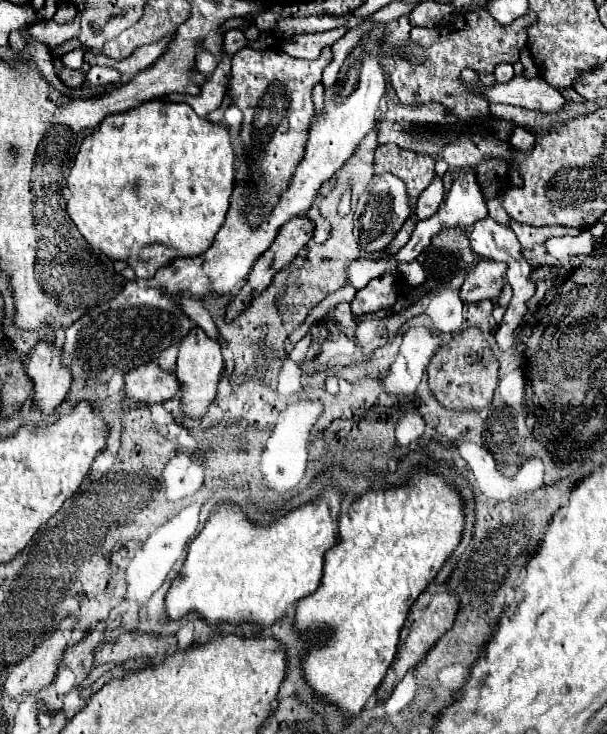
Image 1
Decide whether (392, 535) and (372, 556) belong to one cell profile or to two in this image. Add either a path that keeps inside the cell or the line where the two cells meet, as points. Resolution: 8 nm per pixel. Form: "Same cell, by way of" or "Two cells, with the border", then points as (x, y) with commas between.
Same cell, by way of (381, 557)

